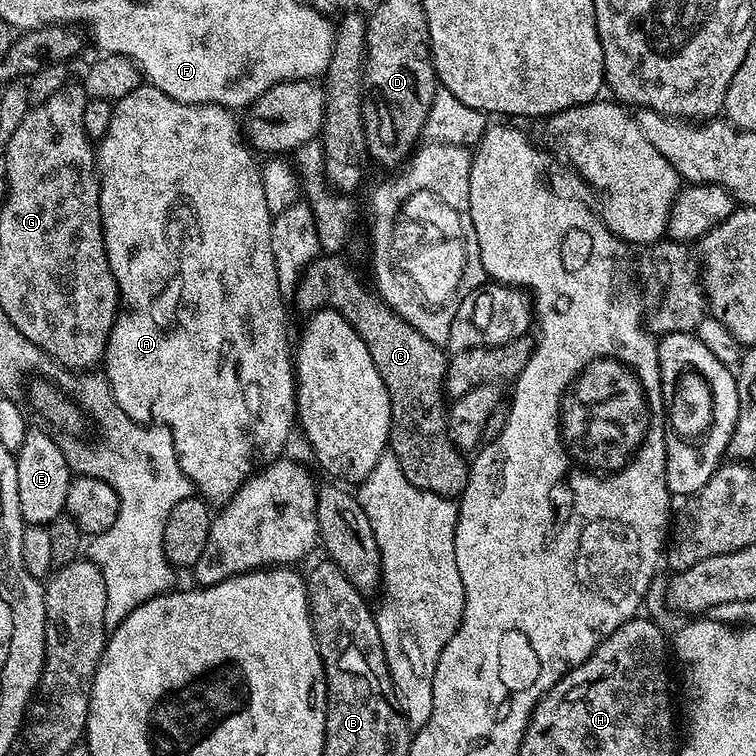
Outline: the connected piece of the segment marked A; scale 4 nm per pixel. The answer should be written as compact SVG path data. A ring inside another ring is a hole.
M144 82L130 94L115 101L110 126L106 134L99 137L94 148L98 206L106 213L110 254L114 258L116 277L121 285L120 309L108 331L108 345L102 361L103 375L118 404L133 418L139 417L139 412L149 412L152 415L149 417L155 423L164 424L171 430L176 461L192 481L195 491L204 500L213 505L216 503L216 506L227 504L230 497L253 475L257 466L272 462L283 453L280 451L287 446L288 435L292 428L294 432L294 425L298 420L294 348L290 340L288 344L288 312L284 309L286 299L279 292L278 271L271 245L274 215L267 208L261 165L256 164L257 157L253 149L242 143L241 133L239 136L233 130L232 116L229 109L218 104L187 104L170 98L170 94L162 94L162 90Z

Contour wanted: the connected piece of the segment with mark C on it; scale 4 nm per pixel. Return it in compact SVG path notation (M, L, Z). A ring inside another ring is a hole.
M340 254L318 255L300 280L294 297L295 303L300 303L304 314L311 313L317 306L334 308L352 323L354 330L362 338L362 342L366 342L370 350L370 358L374 358L374 366L378 366L378 374L392 399L391 455L398 458L406 478L414 486L426 488L439 496L459 497L468 481L470 464L466 456L464 460L462 454L464 452L453 443L450 435L450 412L446 404L444 408L446 393L442 385L447 374L449 357L441 345L431 344L413 324L408 323L403 316L393 311L387 303L384 305L382 301L371 296L359 284L359 274L343 258L344 256Z

